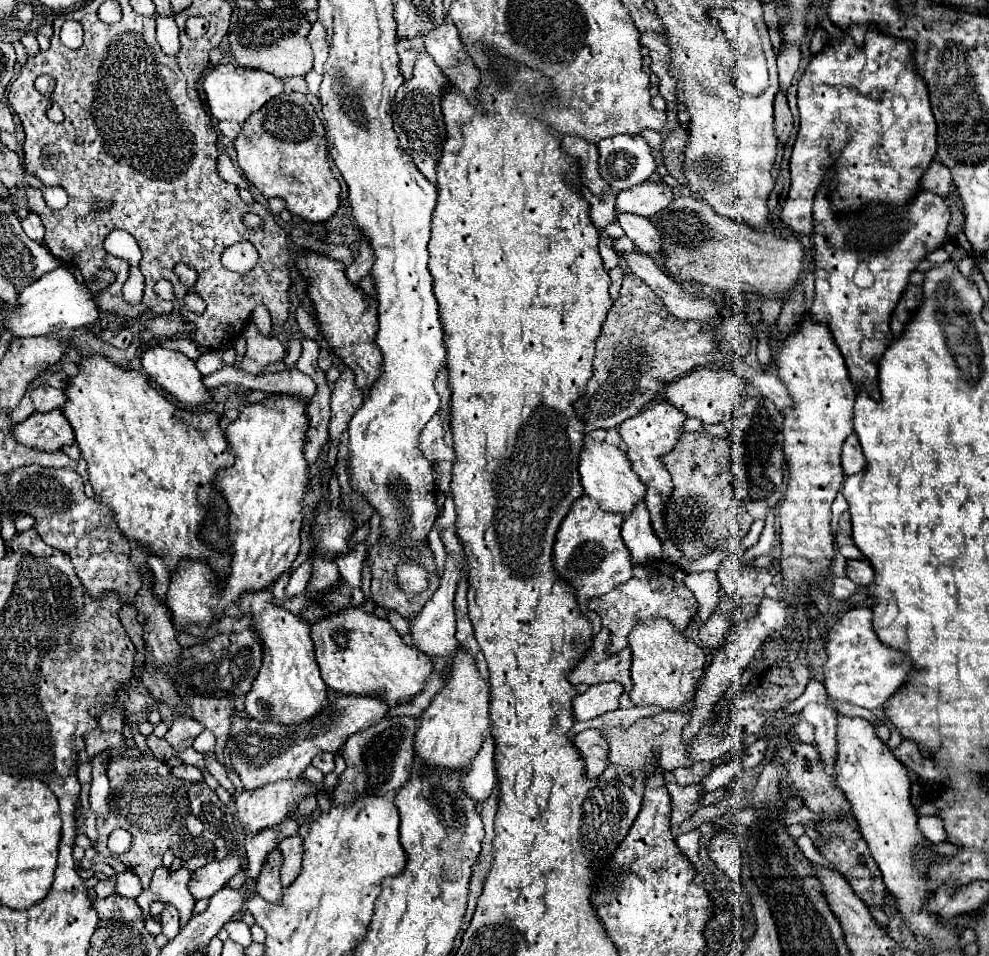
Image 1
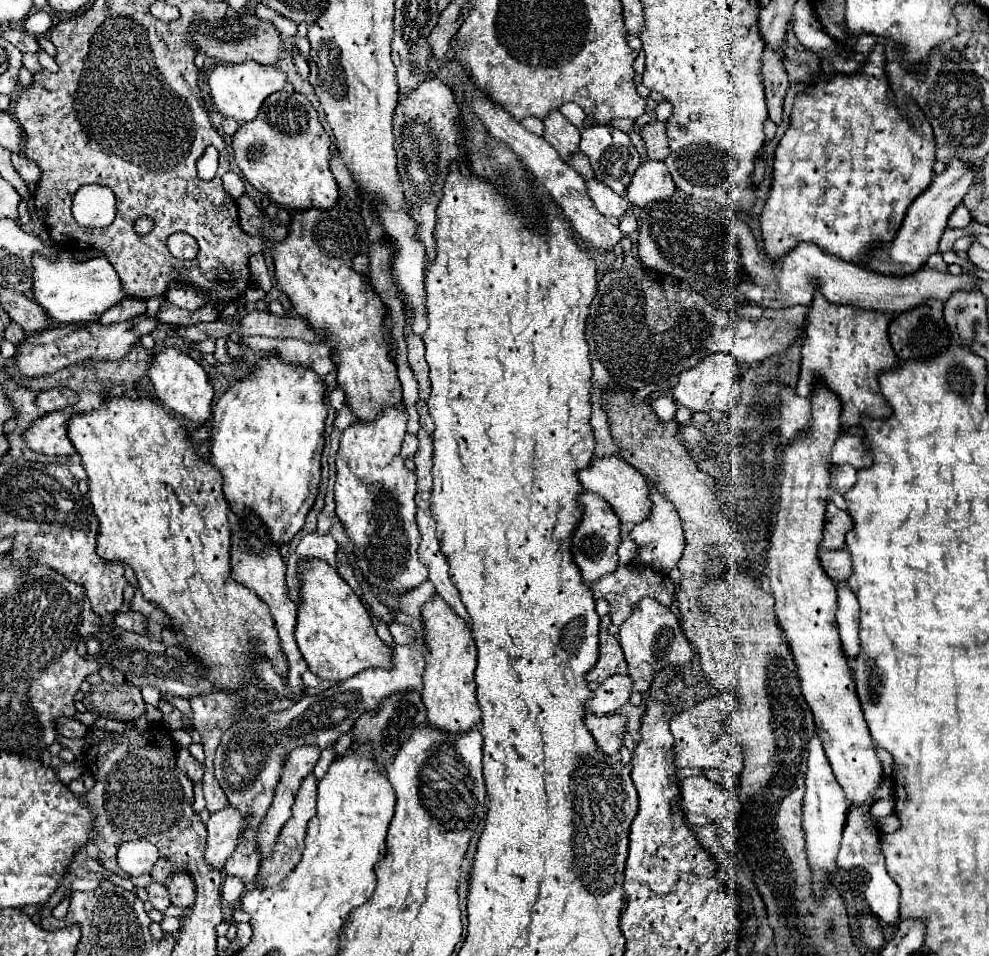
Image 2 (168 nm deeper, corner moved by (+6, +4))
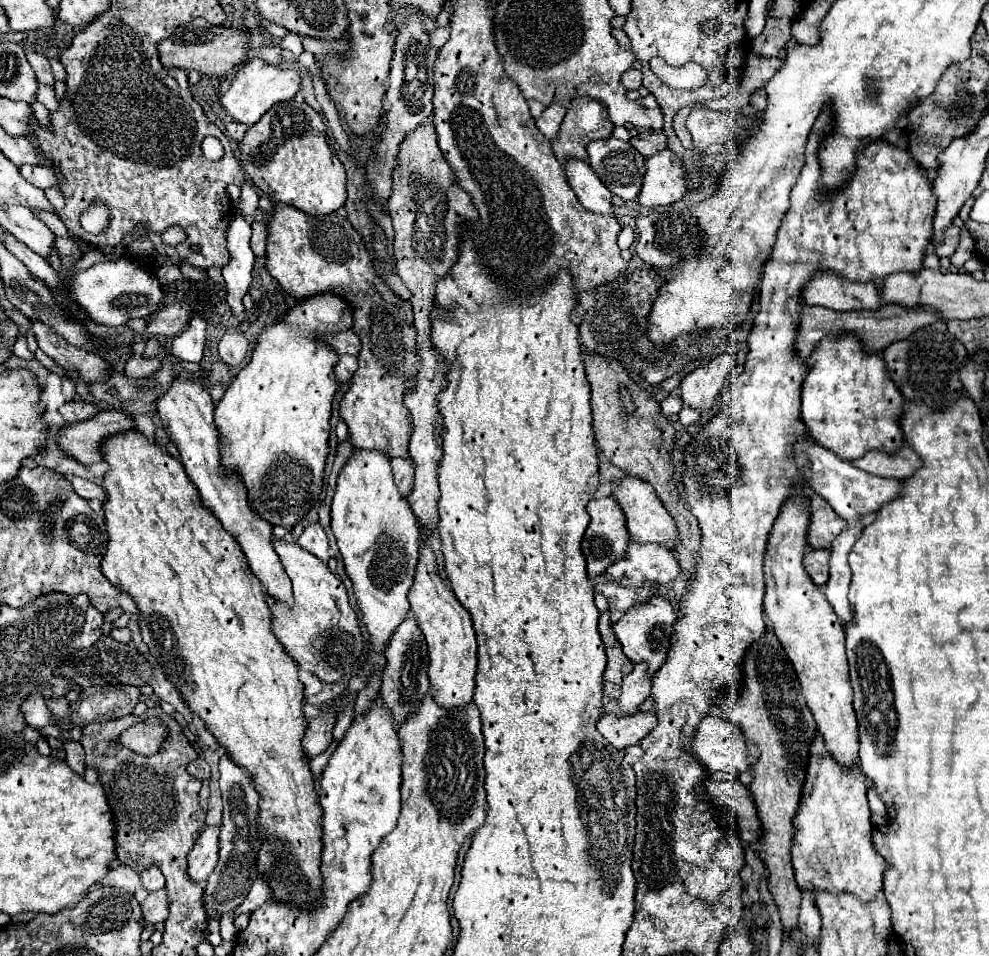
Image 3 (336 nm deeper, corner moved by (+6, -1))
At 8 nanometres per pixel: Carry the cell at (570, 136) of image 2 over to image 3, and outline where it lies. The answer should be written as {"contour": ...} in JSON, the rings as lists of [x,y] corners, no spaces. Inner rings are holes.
{"contour":[[[553,103],[553,105],[547,105],[545,111],[541,113],[541,117],[537,119],[537,127],[547,139],[555,139],[555,135],[559,131],[559,125],[565,117],[565,111],[567,109],[561,103]]]}

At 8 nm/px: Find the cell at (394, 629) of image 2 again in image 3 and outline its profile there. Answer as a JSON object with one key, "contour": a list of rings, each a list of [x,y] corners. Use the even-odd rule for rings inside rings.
{"contour":[[[409,615],[397,627],[385,651],[385,657],[387,657],[387,667],[381,675],[381,699],[385,701],[387,707],[391,707],[397,725],[401,725],[411,713],[415,713],[415,709],[419,707],[419,699],[423,699],[431,691],[429,677],[427,677],[427,669],[429,669],[427,643],[413,615]]]}

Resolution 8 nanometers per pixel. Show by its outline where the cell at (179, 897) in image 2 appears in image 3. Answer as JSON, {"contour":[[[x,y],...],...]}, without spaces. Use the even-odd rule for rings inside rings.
{"contour":[[[153,891],[141,901],[141,911],[143,911],[143,923],[145,925],[157,925],[163,923],[167,917],[167,893]]]}

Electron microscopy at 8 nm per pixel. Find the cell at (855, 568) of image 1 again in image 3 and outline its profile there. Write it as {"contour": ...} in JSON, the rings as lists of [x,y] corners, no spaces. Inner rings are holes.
{"contour":[[[809,549],[807,555],[803,557],[805,571],[813,579],[813,583],[819,587],[823,587],[827,583],[827,577],[829,577],[827,561],[829,561],[829,557],[831,557],[829,549]]]}

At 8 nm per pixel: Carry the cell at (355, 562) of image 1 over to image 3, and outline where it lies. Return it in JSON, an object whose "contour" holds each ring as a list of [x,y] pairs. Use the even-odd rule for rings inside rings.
{"contour":[[[311,523],[303,529],[301,537],[297,539],[297,543],[307,549],[309,553],[313,553],[317,559],[321,559],[323,563],[329,561],[329,541],[327,541],[327,535],[323,531],[323,527],[319,523]]]}

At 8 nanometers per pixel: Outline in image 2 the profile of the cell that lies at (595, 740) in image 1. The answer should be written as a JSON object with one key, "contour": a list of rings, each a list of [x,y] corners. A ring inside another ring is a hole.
{"contour":[[[587,714],[585,716],[585,726],[595,738],[595,744],[599,750],[607,756],[617,754],[619,748],[623,746],[623,732],[625,732],[625,718],[619,714],[613,716],[595,716]]]}

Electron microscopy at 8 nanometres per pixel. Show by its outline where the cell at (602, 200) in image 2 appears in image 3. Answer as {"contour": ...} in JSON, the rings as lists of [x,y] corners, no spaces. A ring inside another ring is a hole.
{"contour":[[[567,161],[563,165],[565,173],[567,173],[567,183],[571,185],[571,189],[575,191],[579,203],[599,215],[611,215],[611,197],[613,193],[603,185],[603,181],[599,181],[599,177],[595,177],[595,173],[591,173],[589,165],[585,161]]]}

